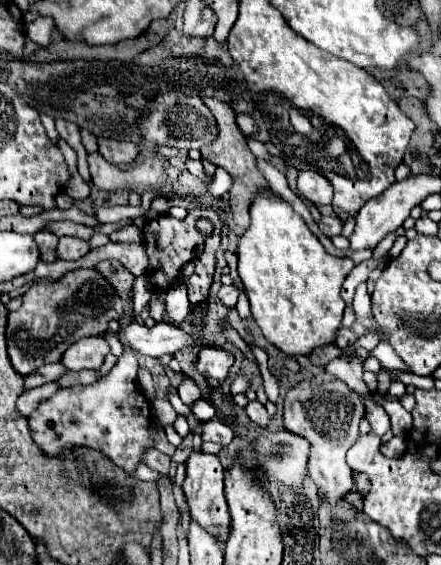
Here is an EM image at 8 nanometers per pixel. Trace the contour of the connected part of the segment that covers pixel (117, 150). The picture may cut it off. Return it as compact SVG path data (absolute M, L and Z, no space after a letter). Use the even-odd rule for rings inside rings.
M98 137L98 153L114 165L126 165L138 157L138 147L130 141Z

